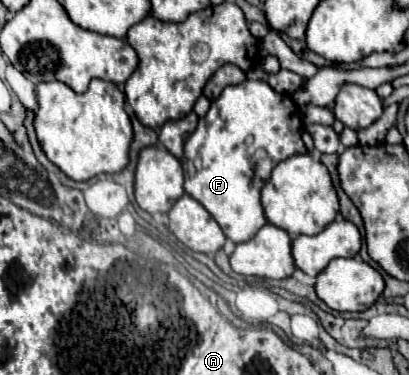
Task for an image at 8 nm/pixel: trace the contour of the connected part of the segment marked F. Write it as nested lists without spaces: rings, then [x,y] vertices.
[[[244,80],[236,86],[226,86],[222,94],[210,104],[206,116],[198,120],[196,130],[184,142],[184,154],[180,158],[184,170],[184,192],[198,200],[214,216],[226,238],[232,242],[246,242],[258,232],[258,228],[266,224],[260,204],[262,180],[270,176],[272,168],[280,160],[286,160],[298,152],[306,152],[300,134],[302,118],[290,96],[274,92],[262,80]]]

